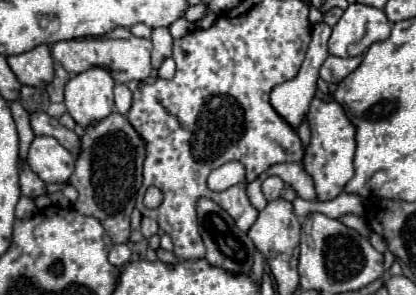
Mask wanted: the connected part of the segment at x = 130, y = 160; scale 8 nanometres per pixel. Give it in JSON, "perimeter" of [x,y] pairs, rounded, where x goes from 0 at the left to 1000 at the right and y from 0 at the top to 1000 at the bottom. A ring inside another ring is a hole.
{"perimeter":[[[267,383],[248,410],[204,437],[195,464],[195,525],[185,532],[171,627],[190,647],[180,715],[228,736],[248,756],[272,824],[310,817],[310,729],[325,702],[325,661],[344,614],[349,485],[291,383]]]}

